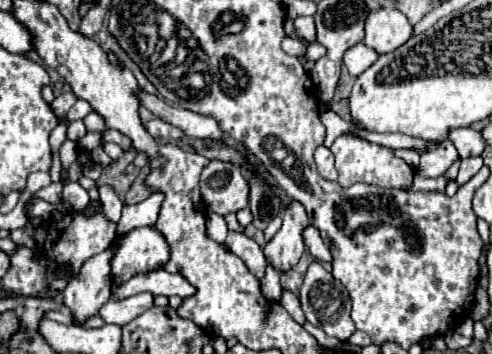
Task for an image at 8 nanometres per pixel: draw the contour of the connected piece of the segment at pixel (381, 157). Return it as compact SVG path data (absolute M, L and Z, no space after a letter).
M343 134L333 142L331 152L335 154L335 166L338 170L337 182L344 189L357 184L357 182L383 186L383 188L399 188L399 190L409 190L413 184L415 170L405 160L397 158L393 148L387 148L381 144L371 144L353 134Z

